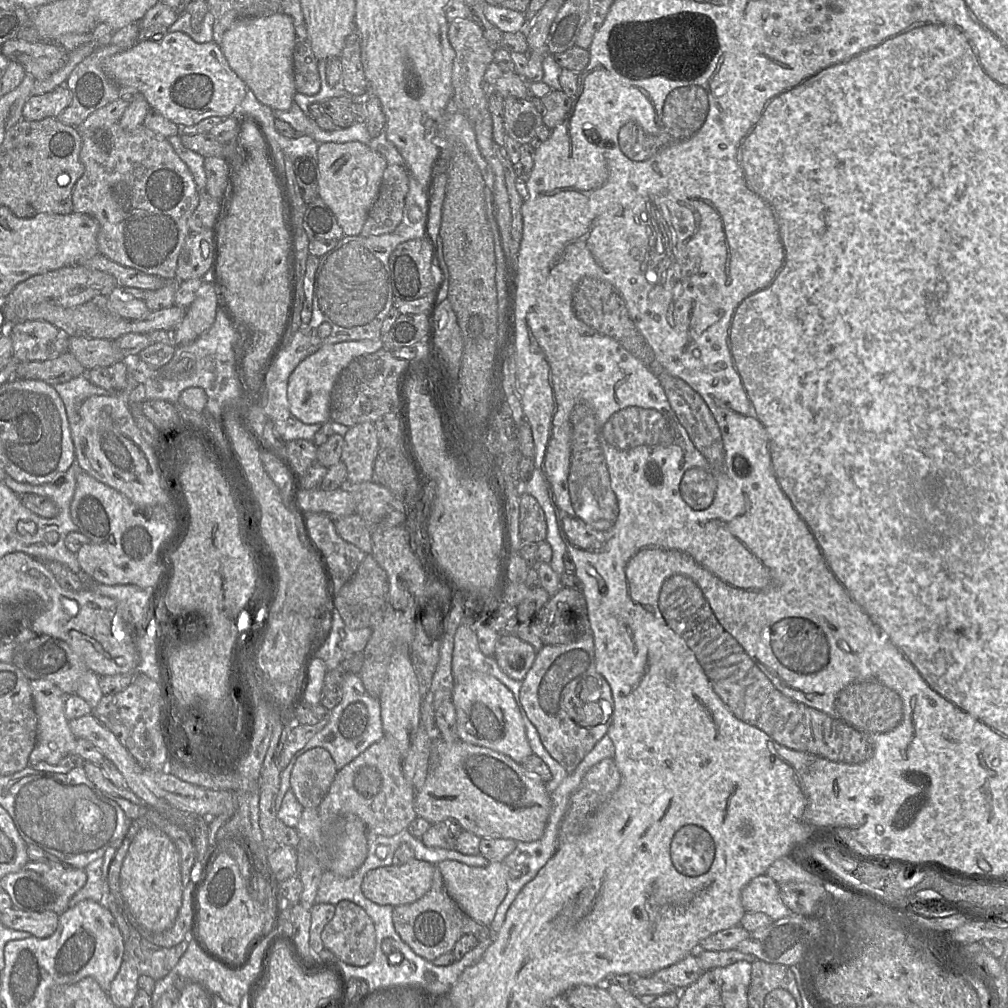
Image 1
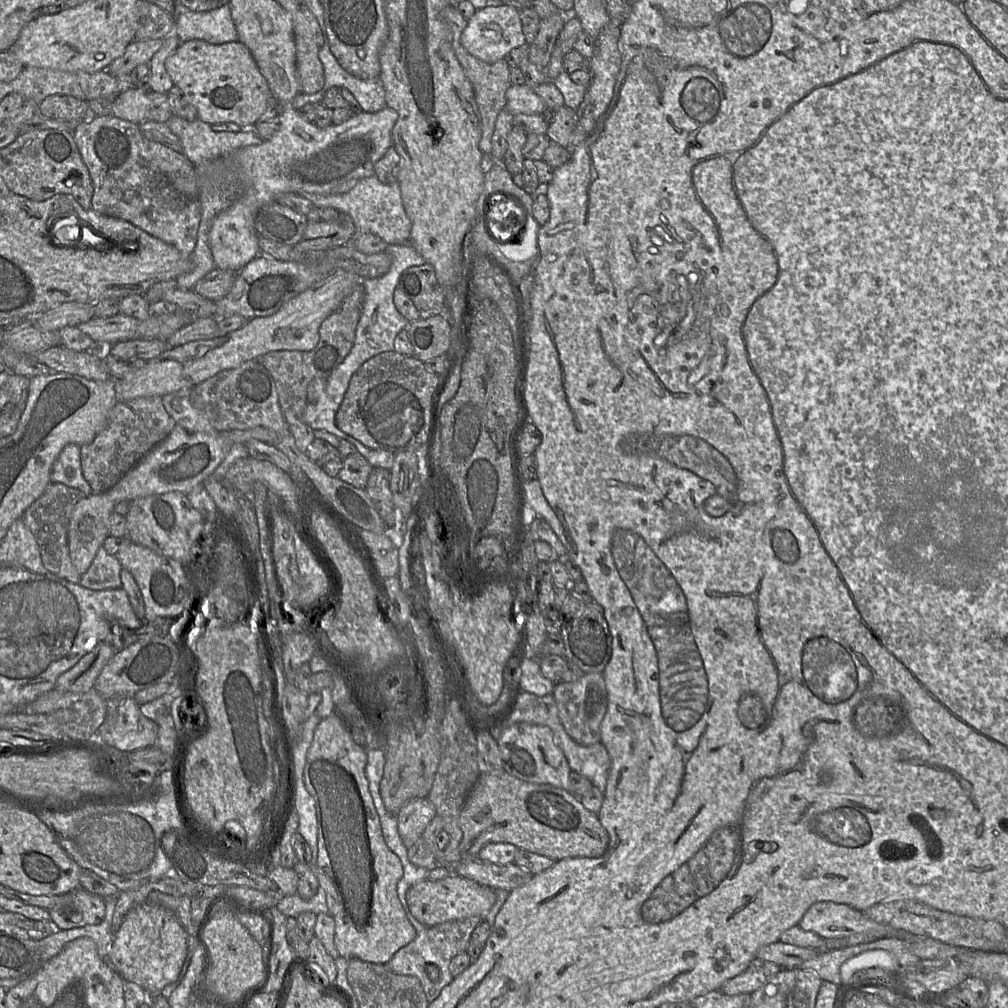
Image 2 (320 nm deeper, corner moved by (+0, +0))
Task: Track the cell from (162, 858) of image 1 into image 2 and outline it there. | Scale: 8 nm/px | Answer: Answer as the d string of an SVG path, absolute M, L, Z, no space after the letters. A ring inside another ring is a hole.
M139 905L129 911L119 931L114 934L109 953L110 967L116 970L125 982L140 986L148 994L159 994L168 984L177 980L187 952L187 932L176 916L163 908Z

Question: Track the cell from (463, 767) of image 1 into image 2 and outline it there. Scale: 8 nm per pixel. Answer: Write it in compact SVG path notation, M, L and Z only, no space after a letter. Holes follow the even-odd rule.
M507 772L481 773L461 809L459 826L463 832L460 843L462 858L477 856L488 843L510 843L554 861L566 858L598 858L606 852L609 844L608 832L598 816L588 811L577 796L550 784L533 784L520 780Z

